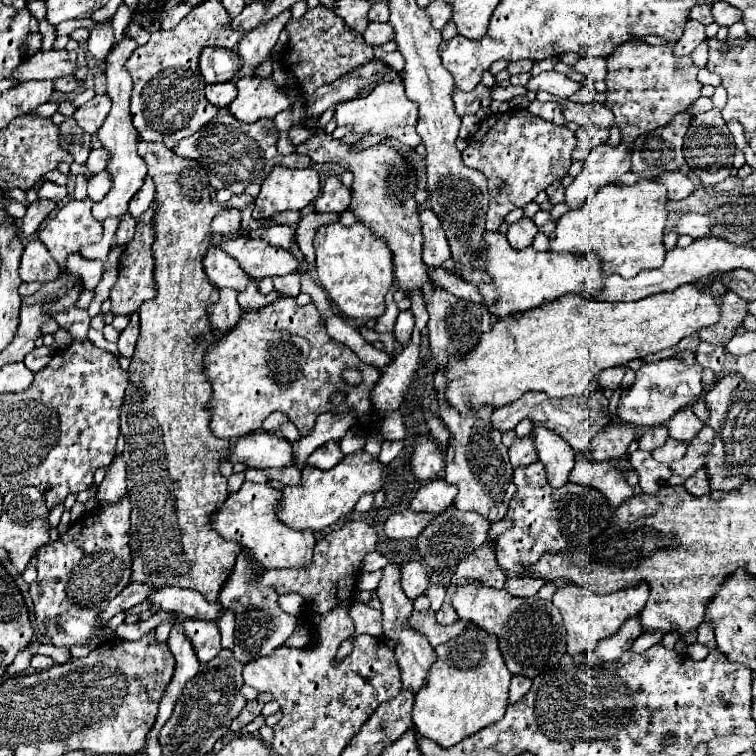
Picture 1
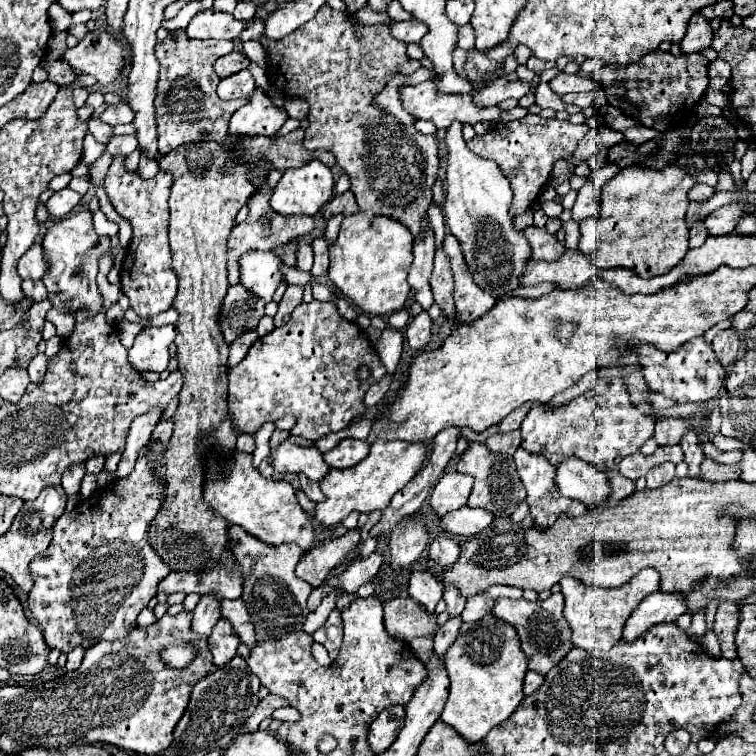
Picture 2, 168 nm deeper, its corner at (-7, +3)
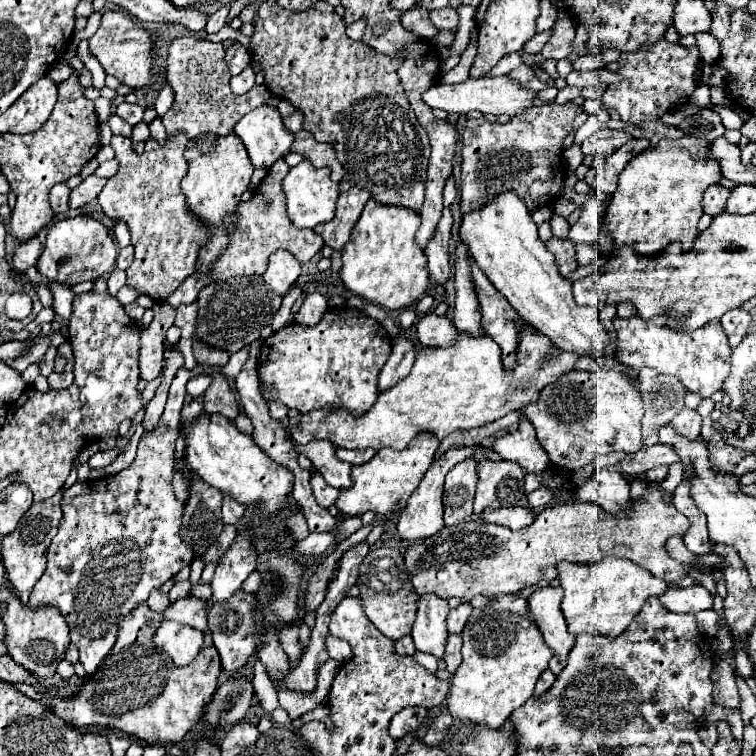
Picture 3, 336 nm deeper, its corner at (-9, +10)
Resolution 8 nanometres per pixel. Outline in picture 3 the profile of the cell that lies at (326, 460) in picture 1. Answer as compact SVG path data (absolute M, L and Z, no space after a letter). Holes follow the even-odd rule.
M342 447L336 449L336 457L350 465L362 465L362 463L370 461L374 457L374 453L376 453L376 449L342 449Z

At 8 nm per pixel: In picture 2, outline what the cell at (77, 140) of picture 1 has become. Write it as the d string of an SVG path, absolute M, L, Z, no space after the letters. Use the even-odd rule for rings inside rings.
M90 118L90 120L88 120L88 130L92 132L92 136L94 136L100 144L108 144L110 138L112 138L112 126L108 126L108 124L102 122L102 120Z

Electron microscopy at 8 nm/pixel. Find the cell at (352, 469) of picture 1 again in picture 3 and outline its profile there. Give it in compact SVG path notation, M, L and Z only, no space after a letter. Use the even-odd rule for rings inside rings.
M430 433L416 435L406 449L394 451L394 449L380 449L366 465L352 467L352 487L340 489L338 501L334 507L344 515L362 515L366 511L374 513L386 513L390 509L396 509L396 505L404 507L410 493L418 487L424 473L432 465L432 457L438 449L440 441Z

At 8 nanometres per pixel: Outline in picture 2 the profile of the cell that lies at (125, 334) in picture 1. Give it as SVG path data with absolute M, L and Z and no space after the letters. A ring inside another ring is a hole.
M176 324L144 328L130 348L128 362L138 372L164 372L168 368L168 346L176 338Z

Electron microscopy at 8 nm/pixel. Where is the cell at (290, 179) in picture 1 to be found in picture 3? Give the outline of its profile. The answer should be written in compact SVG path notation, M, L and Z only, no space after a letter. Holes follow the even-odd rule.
M302 159L296 167L292 167L288 171L288 175L282 181L282 189L286 195L288 215L296 227L300 227L300 229L310 227L312 229L318 223L326 223L326 221L330 221L330 217L334 217L336 199L338 199L340 191L338 191L338 183L334 183L330 179L330 169L326 169L326 167L316 169L310 161Z

